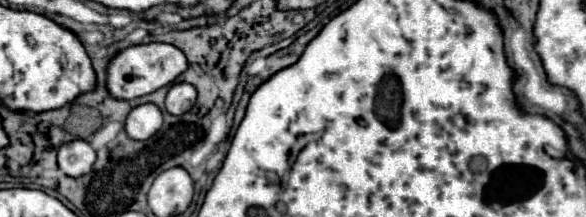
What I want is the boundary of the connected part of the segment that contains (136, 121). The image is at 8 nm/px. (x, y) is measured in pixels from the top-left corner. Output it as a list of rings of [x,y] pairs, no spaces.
[[[141,104],[129,112],[125,120],[125,132],[131,140],[147,140],[161,128],[161,124],[161,110],[155,104]]]

